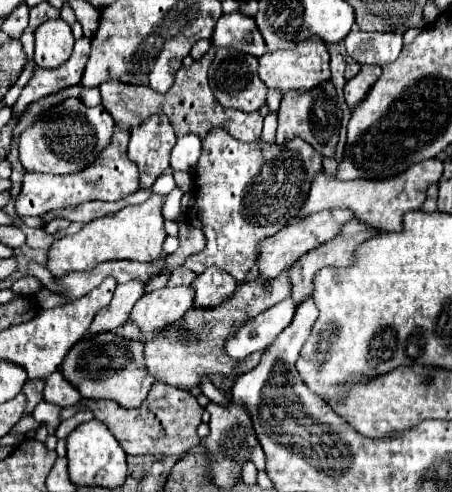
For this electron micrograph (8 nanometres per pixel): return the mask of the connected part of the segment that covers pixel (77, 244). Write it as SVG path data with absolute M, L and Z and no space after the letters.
M152 195L142 205L130 205L114 215L106 215L104 219L94 219L82 227L80 233L62 237L52 243L48 249L48 271L58 275L68 275L70 271L90 271L98 263L114 261L114 259L130 259L130 261L154 261L162 257L162 243L166 239L164 217L160 213L164 197Z

